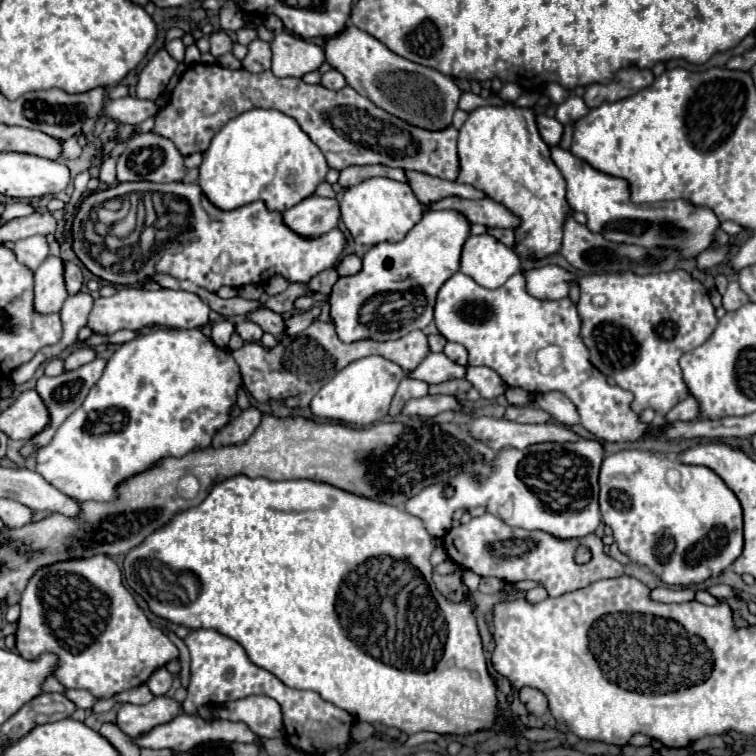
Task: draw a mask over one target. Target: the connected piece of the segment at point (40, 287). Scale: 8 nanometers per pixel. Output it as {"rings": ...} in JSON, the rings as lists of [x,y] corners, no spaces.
{"rings":[[[48,256],[34,272],[34,282],[36,310],[42,314],[60,312],[68,296],[64,286],[64,260],[58,256]]]}

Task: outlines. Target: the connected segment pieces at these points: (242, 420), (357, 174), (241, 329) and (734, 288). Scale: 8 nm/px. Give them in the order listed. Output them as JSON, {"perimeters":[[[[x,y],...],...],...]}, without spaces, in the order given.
{"perimeters":[[[[254,406],[242,410],[240,416],[232,418],[224,428],[220,428],[214,434],[212,446],[230,446],[230,444],[246,442],[250,438],[250,434],[256,430],[256,426],[260,424],[260,418],[262,418],[262,414]]],[[[348,166],[348,168],[340,170],[338,184],[342,188],[350,188],[350,186],[354,186],[354,184],[358,184],[362,180],[374,178],[374,176],[386,176],[386,178],[392,178],[392,180],[406,182],[404,172],[396,170],[396,168],[390,168],[390,166]]],[[[244,320],[244,322],[240,322],[240,324],[236,324],[236,332],[246,340],[246,342],[260,342],[260,338],[262,338],[262,328],[260,326],[256,326],[256,322],[252,322],[252,320]]],[[[730,282],[728,290],[722,296],[722,302],[724,302],[726,310],[738,310],[740,306],[748,304],[748,296],[742,292],[742,288],[740,288],[738,282]]]]}

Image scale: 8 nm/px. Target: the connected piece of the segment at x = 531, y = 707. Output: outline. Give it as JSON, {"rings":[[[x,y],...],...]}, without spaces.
{"rings":[[[522,688],[522,690],[518,692],[518,698],[520,698],[520,702],[526,706],[526,710],[528,710],[530,714],[542,716],[542,714],[548,710],[548,700],[546,700],[546,696],[544,696],[540,690]]]}

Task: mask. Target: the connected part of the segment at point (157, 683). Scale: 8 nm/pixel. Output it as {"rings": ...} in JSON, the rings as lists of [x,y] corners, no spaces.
{"rings":[[[158,668],[158,670],[150,676],[150,680],[146,682],[146,686],[150,688],[150,692],[152,692],[154,696],[164,696],[164,694],[168,694],[168,690],[170,690],[170,686],[172,686],[172,676],[170,676],[170,672],[168,672],[166,668]]]}

